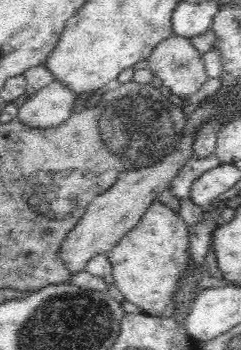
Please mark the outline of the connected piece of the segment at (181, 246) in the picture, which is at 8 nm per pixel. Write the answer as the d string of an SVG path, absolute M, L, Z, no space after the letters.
M154 199L143 212L138 224L134 225L105 255L112 263L115 285L125 300L133 302L148 315L170 318L173 316L175 300L173 294L179 289L179 282L192 271L191 258L188 254L189 227L178 213L162 202Z

